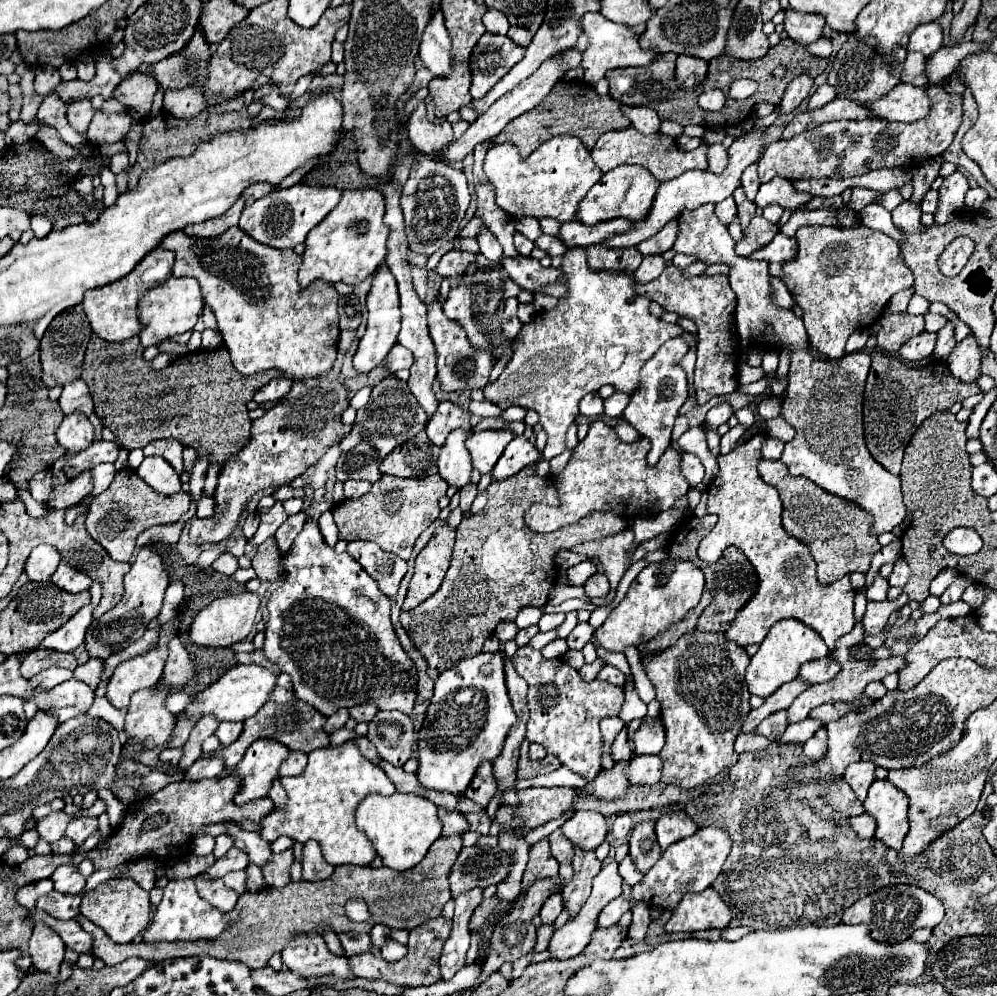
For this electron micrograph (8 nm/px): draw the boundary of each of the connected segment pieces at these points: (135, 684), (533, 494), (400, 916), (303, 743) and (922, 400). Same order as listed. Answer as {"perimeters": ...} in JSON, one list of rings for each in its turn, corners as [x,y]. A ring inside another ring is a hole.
{"perimeters":[[[[178,621],[166,623],[160,631],[160,639],[158,639],[156,649],[148,651],[146,655],[138,655],[134,659],[128,659],[114,669],[114,675],[108,683],[106,699],[116,709],[128,707],[132,693],[158,683],[164,663],[166,663],[166,657],[168,657],[168,641],[178,633],[178,627],[180,627]]],[[[524,467],[514,477],[508,477],[504,481],[494,481],[488,487],[488,503],[480,513],[468,515],[458,525],[456,533],[456,545],[450,569],[440,585],[440,589],[428,597],[424,603],[414,607],[412,611],[406,611],[400,615],[400,621],[404,629],[408,631],[414,645],[422,651],[424,659],[428,661],[428,675],[438,677],[442,671],[456,667],[464,657],[472,657],[482,651],[484,641],[494,633],[496,625],[502,621],[514,621],[518,615],[518,609],[524,607],[538,607],[542,609],[548,601],[548,591],[556,581],[556,567],[554,567],[554,555],[562,549],[570,549],[584,541],[598,541],[602,537],[620,533],[628,527],[626,517],[618,517],[614,513],[590,513],[590,517],[582,517],[582,521],[562,527],[554,533],[534,533],[524,523],[524,513],[532,503],[546,503],[546,505],[560,505],[558,491],[554,487],[552,477],[540,477],[536,475],[534,467]]],[[[462,835],[458,837],[440,837],[426,857],[408,871],[394,871],[388,867],[362,867],[362,865],[342,865],[336,869],[336,873],[324,881],[308,883],[290,883],[284,889],[272,889],[266,887],[258,893],[244,893],[240,895],[240,903],[234,911],[226,915],[226,921],[230,921],[230,929],[222,933],[222,937],[216,937],[214,941],[158,941],[158,943],[126,943],[118,945],[114,943],[98,925],[86,921],[86,917],[78,915],[78,923],[84,931],[94,935],[94,951],[92,955],[102,959],[106,965],[122,963],[130,957],[140,957],[150,963],[158,963],[164,959],[176,959],[176,957],[196,957],[196,955],[210,955],[214,959],[230,959],[230,961],[242,961],[250,969],[266,967],[270,955],[282,951],[290,939],[296,933],[318,933],[322,935],[324,929],[334,929],[336,933],[348,931],[348,933],[370,933],[370,929],[376,923],[382,923],[390,929],[414,929],[422,925],[428,919],[440,917],[442,907],[452,899],[448,875],[450,865],[454,865],[458,853],[462,849]],[[364,897],[370,909],[370,919],[364,923],[353,923],[346,915],[344,906],[349,898]]],[[[280,673],[276,689],[272,691],[270,701],[266,703],[266,707],[262,707],[260,713],[256,713],[254,717],[244,721],[244,731],[232,745],[222,747],[216,753],[222,753],[222,757],[226,761],[226,767],[238,765],[242,761],[248,745],[254,743],[256,739],[276,739],[282,745],[286,745],[288,749],[310,753],[310,751],[314,751],[318,747],[328,747],[330,745],[330,737],[324,733],[324,729],[320,729],[324,723],[326,723],[326,717],[322,715],[322,723],[320,723],[320,713],[312,705],[306,705],[304,701],[298,701],[298,697],[294,697],[290,677],[286,673]]],[[[874,353],[872,367],[864,391],[864,437],[870,455],[892,475],[900,473],[900,463],[908,441],[918,425],[936,411],[950,409],[954,403],[980,393],[978,383],[966,385],[956,381],[946,363],[928,365],[924,369],[910,369],[898,357]]]]}

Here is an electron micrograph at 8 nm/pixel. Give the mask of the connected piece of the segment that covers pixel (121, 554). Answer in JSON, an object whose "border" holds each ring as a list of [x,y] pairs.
{"border":[[[122,469],[116,473],[112,485],[92,501],[86,515],[86,529],[90,537],[96,539],[114,561],[128,561],[136,547],[136,537],[144,529],[180,521],[180,517],[188,511],[188,505],[188,493],[182,491],[170,497],[160,497],[160,493],[154,493],[154,489],[150,489],[150,485],[146,485],[146,481],[142,481],[132,469]]]}

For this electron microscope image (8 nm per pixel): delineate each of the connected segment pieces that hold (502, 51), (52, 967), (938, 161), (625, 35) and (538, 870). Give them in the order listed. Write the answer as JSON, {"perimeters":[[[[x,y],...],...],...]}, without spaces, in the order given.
{"perimeters":[[[[484,33],[470,53],[472,99],[482,99],[492,85],[504,77],[518,61],[522,61],[524,49],[514,45],[506,35]]],[[[34,925],[30,937],[30,957],[34,961],[34,969],[56,977],[60,963],[64,961],[64,951],[66,947],[62,945],[58,933],[54,933],[48,925]]],[[[932,157],[928,161],[924,161],[920,167],[914,169],[914,193],[910,197],[910,201],[914,205],[920,205],[922,203],[922,197],[926,195],[926,191],[930,191],[932,187],[932,181],[938,177],[938,169],[942,165],[942,157]]],[[[586,13],[582,15],[580,21],[582,31],[588,35],[590,43],[584,51],[584,59],[582,59],[582,67],[586,71],[586,83],[596,85],[604,73],[608,69],[616,69],[616,67],[642,67],[642,65],[650,65],[650,61],[656,57],[656,53],[652,53],[652,49],[644,51],[638,45],[638,35],[632,33],[628,27],[620,25],[620,23],[610,23],[602,13]]],[[[546,839],[534,843],[530,847],[530,861],[524,869],[524,879],[522,879],[522,889],[530,887],[534,881],[538,879],[554,879],[554,889],[552,889],[552,895],[554,893],[560,893],[562,891],[562,879],[558,875],[558,861],[554,861],[552,853],[550,853],[550,845]]]]}

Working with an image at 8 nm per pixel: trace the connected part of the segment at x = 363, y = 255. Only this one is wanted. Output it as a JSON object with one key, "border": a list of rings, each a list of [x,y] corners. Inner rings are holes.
{"border":[[[352,189],[342,191],[340,203],[334,207],[334,213],[316,225],[304,245],[302,267],[298,281],[302,287],[322,279],[328,283],[346,283],[356,285],[374,275],[380,261],[386,257],[386,239],[390,229],[382,223],[384,217],[384,195],[378,189]]]}

